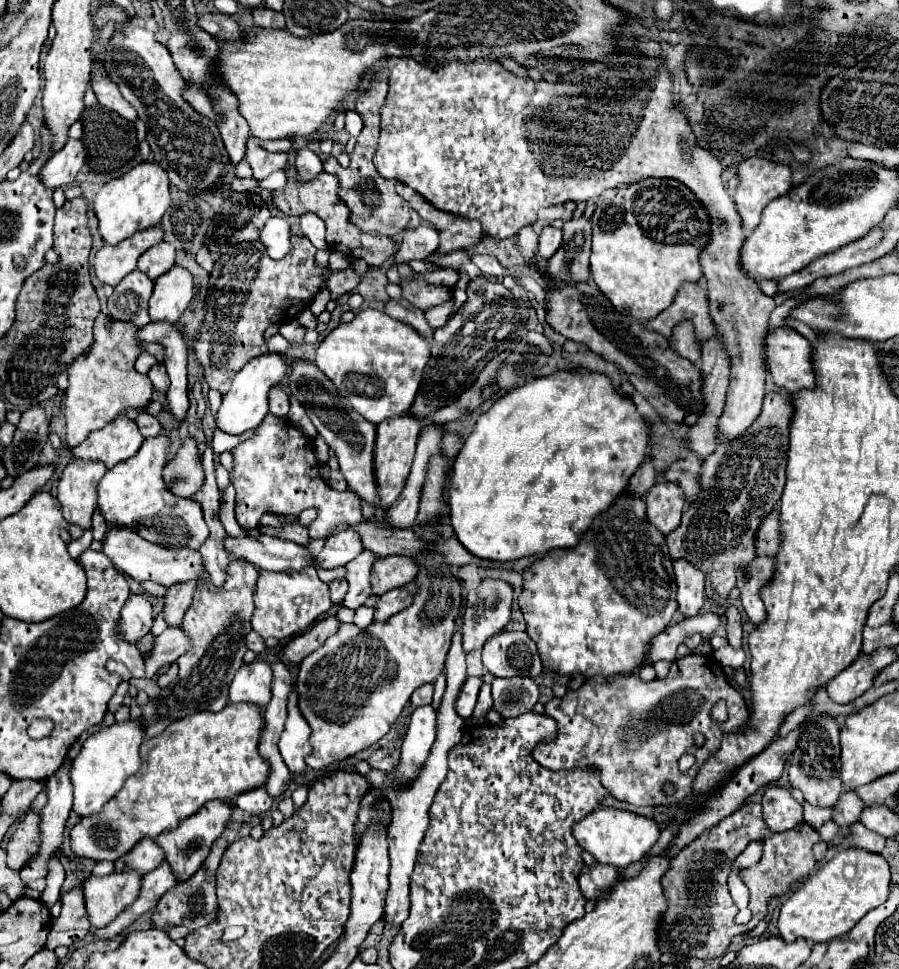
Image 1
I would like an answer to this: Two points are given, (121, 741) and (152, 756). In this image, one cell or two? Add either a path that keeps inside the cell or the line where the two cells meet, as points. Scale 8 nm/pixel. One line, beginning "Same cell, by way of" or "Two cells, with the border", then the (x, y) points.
Two cells, with the border (91, 815), (98, 813), (107, 801), (110, 801), (118, 794), (126, 780), (141, 769), (143, 758), (140, 750), (142, 750), (142, 744), (146, 738)

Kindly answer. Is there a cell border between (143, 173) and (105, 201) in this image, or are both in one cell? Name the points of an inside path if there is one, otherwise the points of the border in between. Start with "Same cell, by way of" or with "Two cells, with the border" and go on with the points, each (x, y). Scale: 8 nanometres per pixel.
Same cell, by way of (126, 191)

